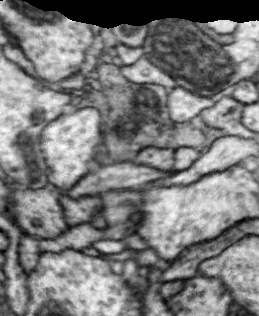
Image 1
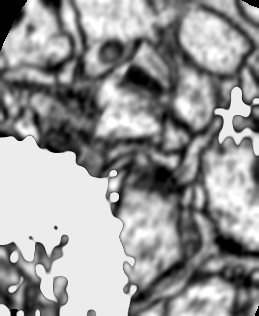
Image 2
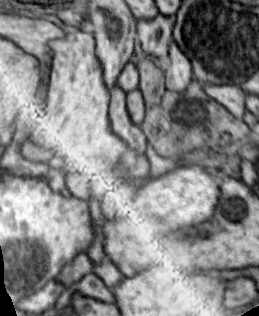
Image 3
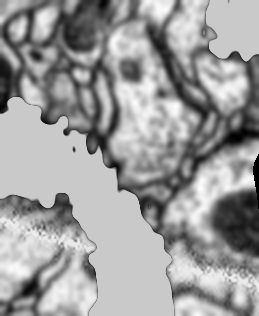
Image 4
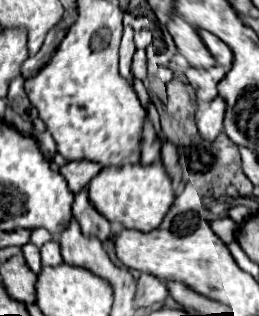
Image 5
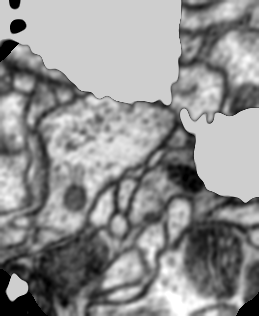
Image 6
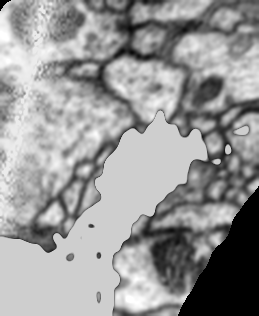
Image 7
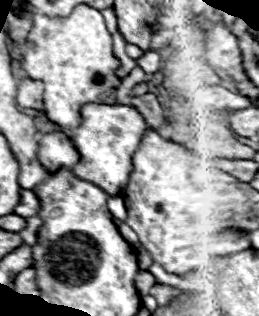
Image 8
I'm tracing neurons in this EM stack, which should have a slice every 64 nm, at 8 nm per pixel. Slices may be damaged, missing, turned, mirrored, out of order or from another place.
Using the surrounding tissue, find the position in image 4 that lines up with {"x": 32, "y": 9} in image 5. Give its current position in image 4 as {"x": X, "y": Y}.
{"x": 191, "y": 34}

